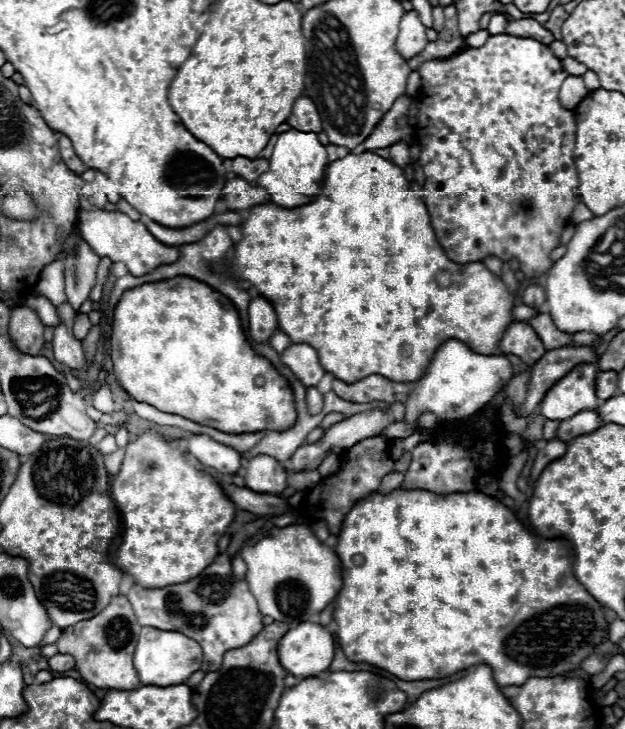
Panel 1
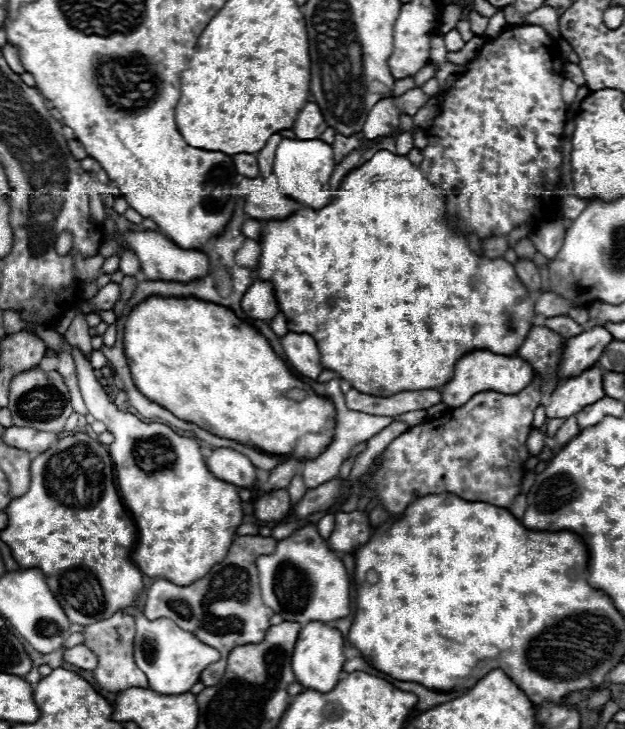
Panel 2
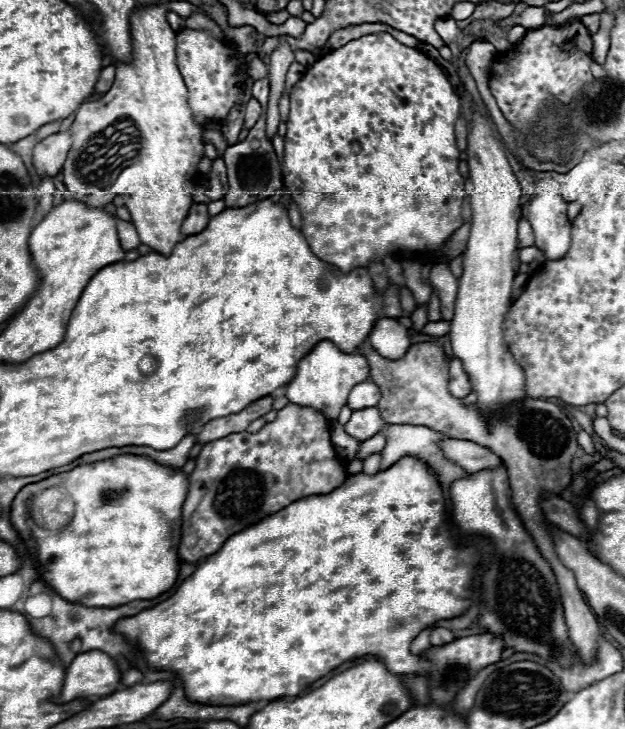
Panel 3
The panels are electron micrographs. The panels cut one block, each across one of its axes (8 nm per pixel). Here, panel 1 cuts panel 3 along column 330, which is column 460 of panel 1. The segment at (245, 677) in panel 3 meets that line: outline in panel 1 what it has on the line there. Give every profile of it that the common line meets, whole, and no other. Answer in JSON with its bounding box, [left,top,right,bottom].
[332,488,608,686]

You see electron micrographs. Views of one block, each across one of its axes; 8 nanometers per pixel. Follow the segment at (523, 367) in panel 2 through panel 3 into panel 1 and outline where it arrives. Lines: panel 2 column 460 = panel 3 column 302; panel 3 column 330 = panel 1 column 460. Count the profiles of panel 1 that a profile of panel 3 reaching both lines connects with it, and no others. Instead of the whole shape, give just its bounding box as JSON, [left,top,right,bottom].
[404,340,512,424]

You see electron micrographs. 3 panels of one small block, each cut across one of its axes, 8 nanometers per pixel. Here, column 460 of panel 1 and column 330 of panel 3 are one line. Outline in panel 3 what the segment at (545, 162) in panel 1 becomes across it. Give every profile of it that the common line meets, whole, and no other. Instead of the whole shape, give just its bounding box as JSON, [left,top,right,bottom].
[284,34,464,272]

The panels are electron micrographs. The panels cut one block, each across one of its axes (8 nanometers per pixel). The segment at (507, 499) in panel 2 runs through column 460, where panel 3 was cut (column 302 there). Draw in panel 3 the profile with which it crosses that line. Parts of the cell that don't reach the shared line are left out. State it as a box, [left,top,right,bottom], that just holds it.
[178,402,346,564]

